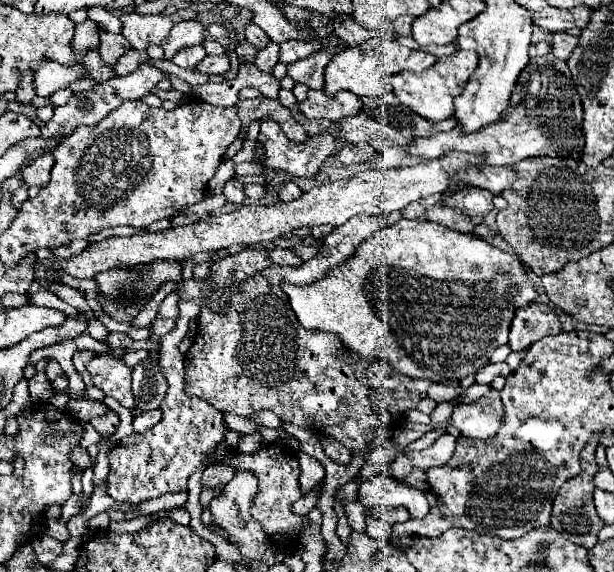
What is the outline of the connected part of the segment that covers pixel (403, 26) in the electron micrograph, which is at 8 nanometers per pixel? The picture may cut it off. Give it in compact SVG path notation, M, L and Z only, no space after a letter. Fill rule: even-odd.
M399 16L395 20L395 32L399 36L403 36L403 38L411 38L411 26L413 26L413 22L415 22L415 18L411 18L411 16Z

